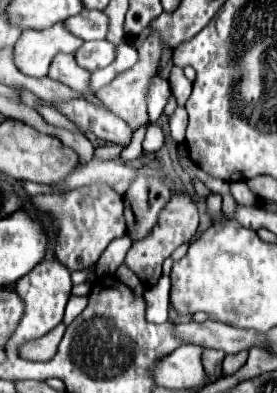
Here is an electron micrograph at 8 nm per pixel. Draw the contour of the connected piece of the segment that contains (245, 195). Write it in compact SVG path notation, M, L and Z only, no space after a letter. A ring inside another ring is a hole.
M232 182L232 184L230 184L230 194L234 196L234 200L236 200L238 204L244 204L244 206L250 206L250 208L260 206L258 198L248 190L248 186L246 186L244 182Z

